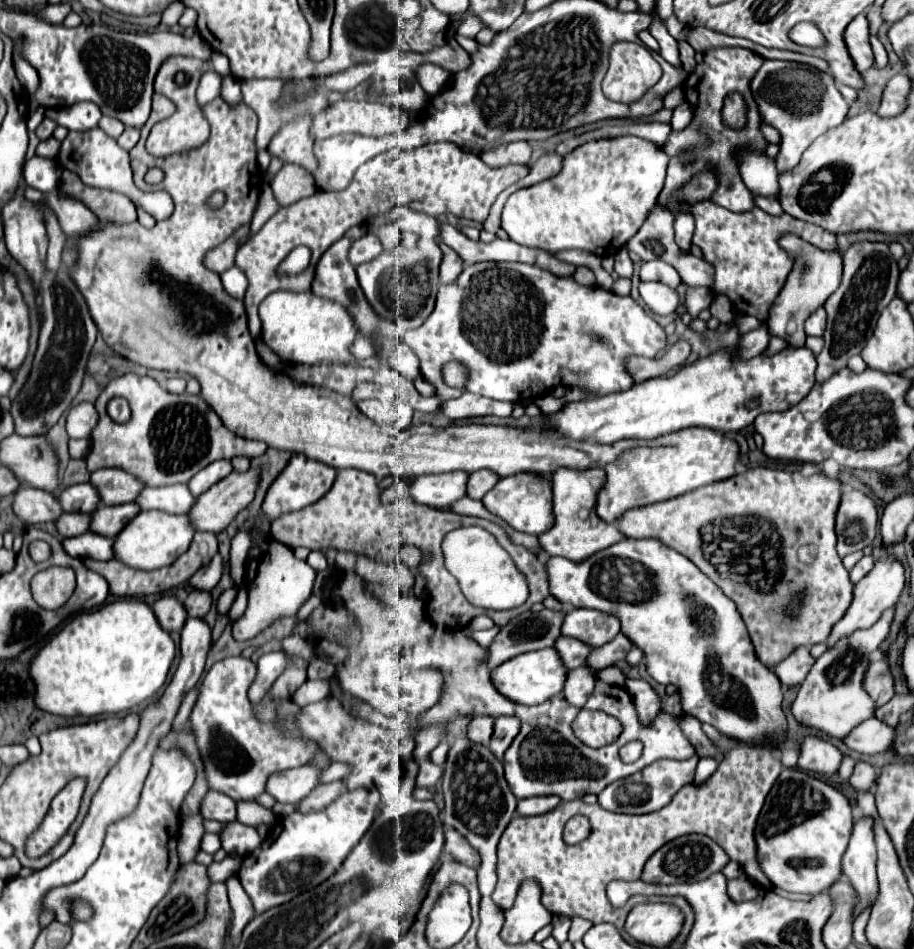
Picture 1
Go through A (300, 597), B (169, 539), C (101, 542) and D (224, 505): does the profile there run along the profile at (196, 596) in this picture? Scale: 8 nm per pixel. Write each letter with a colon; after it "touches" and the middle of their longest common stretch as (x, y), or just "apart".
A: apart
B: apart
C: apart
D: apart

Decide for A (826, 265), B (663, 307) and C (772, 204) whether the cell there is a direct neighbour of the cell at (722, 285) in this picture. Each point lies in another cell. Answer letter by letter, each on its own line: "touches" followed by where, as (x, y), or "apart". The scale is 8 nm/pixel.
A: touches (792, 261)
B: apart
C: touches (768, 213)

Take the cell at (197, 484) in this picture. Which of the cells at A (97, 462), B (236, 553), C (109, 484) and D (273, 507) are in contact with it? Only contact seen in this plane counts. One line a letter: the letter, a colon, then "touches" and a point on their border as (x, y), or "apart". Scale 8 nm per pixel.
A: touches (208, 465)
B: apart
C: apart
D: apart

